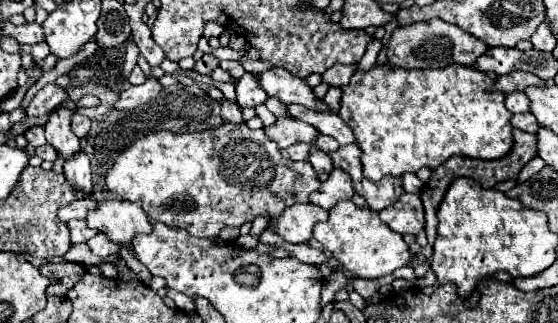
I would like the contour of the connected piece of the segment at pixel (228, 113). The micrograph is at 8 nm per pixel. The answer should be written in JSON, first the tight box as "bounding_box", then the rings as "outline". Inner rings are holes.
{"bounding_box":[222,100,242,124],"outline":[[[222,100],[222,118],[230,124],[242,124],[242,110],[236,102],[230,102],[230,100]]]}

